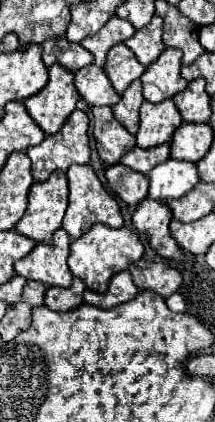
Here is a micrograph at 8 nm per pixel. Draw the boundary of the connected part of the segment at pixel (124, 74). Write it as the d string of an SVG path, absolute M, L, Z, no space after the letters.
M123 43L109 49L103 69L119 95L127 89L131 81L139 79L145 73L145 67L135 59L135 55Z

